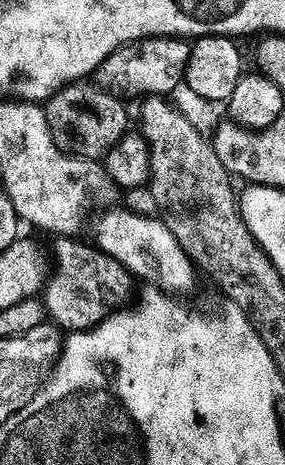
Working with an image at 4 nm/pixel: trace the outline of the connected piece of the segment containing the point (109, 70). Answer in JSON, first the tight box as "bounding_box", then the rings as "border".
{"bounding_box":[92,37,191,101],"border":[[[159,37],[156,39],[142,39],[138,43],[131,43],[122,50],[112,53],[105,59],[92,76],[95,88],[104,94],[111,95],[123,101],[130,99],[145,100],[147,97],[170,97],[177,87],[183,86],[186,77],[186,65],[190,60],[191,44],[182,37]]]}

